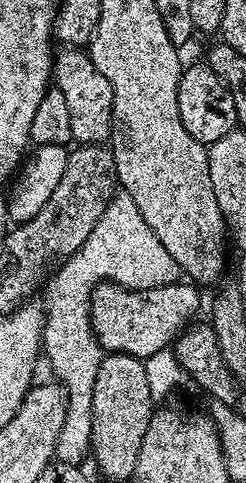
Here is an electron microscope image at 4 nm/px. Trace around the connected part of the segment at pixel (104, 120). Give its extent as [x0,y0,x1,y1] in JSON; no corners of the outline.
[52,47,114,145]

